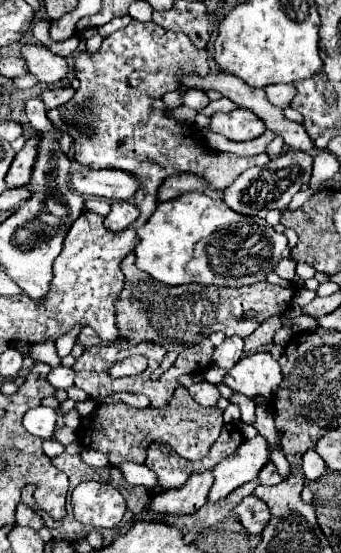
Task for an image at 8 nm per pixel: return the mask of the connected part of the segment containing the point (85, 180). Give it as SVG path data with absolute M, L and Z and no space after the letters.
M84 170L72 176L72 186L78 194L102 196L112 200L128 200L138 188L138 180L120 170Z

